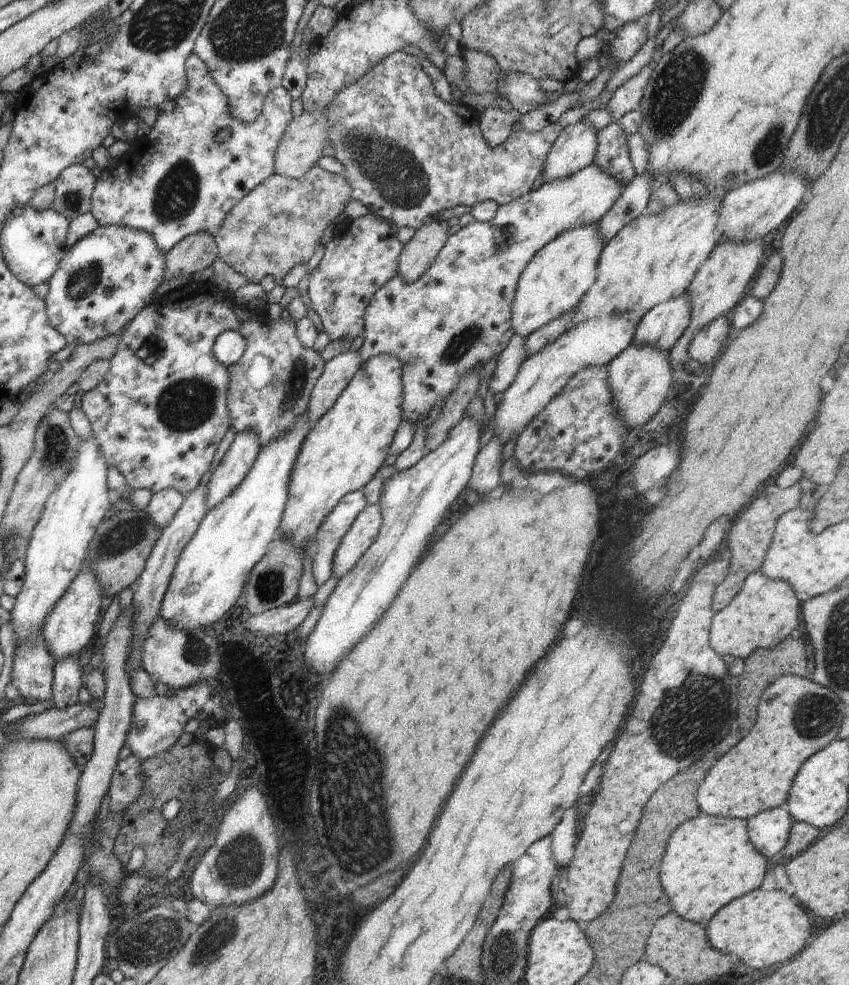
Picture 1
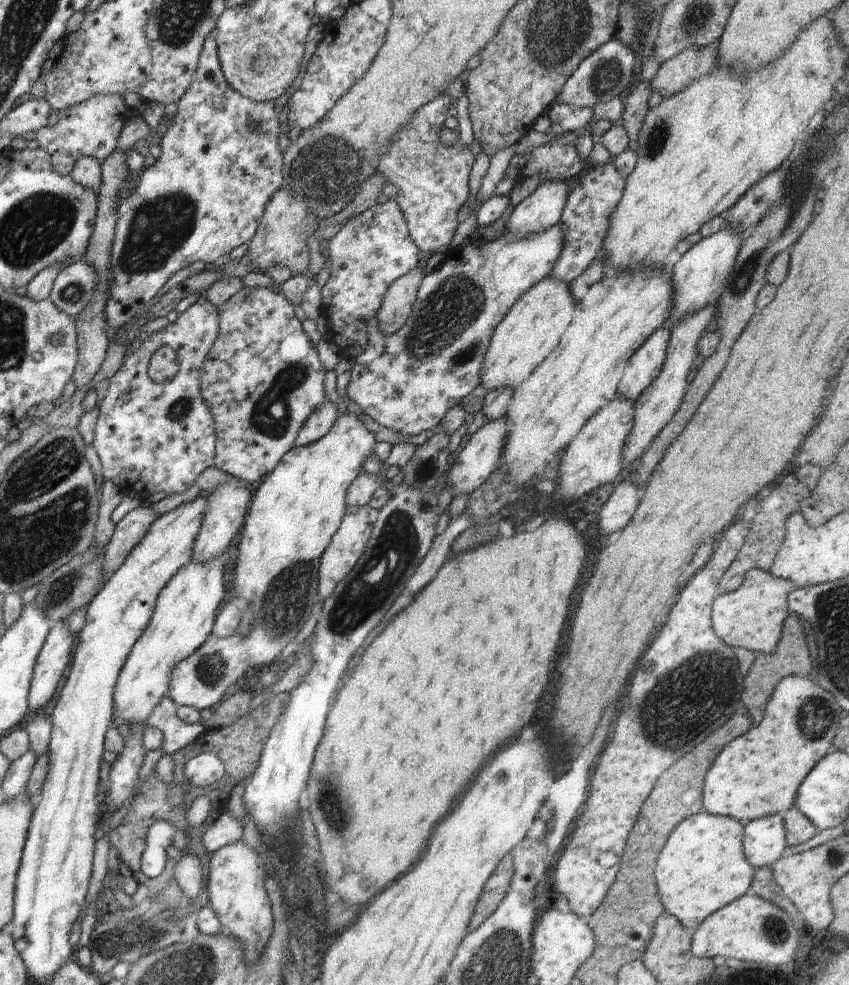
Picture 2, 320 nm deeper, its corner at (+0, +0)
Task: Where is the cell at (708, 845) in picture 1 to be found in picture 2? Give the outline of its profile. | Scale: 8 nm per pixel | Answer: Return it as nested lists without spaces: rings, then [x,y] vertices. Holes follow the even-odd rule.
[[[703,810],[682,820],[662,847],[655,866],[655,884],[666,912],[688,930],[695,931],[708,916],[750,893],[755,868],[747,861],[743,851],[743,828],[735,818],[713,815]]]

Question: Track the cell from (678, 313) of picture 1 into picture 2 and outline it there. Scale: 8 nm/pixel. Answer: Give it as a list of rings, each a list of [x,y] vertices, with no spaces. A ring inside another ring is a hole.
[[[662,326],[655,330],[625,364],[617,396],[634,401],[658,378],[662,370],[671,331]]]

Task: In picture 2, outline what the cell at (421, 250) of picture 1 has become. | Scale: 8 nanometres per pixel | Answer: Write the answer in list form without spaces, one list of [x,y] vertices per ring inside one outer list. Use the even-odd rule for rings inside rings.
[[[416,267],[387,288],[381,307],[375,314],[382,334],[394,334],[406,324],[424,276],[424,268]]]

